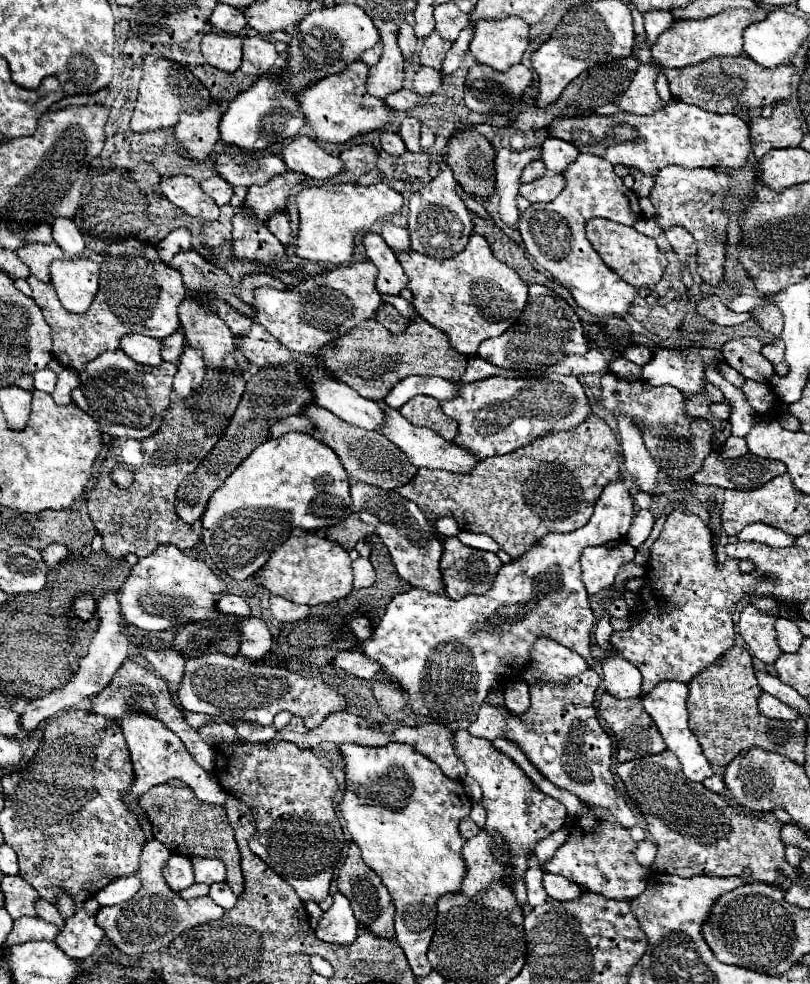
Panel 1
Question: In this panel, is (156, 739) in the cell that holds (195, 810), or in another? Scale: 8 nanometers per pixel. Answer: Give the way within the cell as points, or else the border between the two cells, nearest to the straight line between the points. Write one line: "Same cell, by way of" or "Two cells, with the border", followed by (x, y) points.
Two cells, with the border (186, 785), (187, 788), (190, 788), (192, 789), (192, 791), (194, 791), (196, 797), (198, 797), (200, 801), (209, 804), (224, 806)

